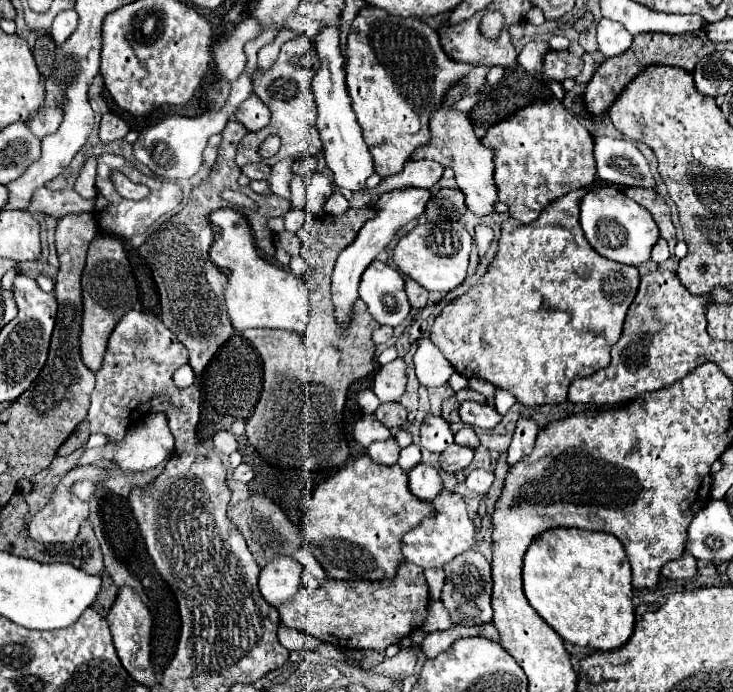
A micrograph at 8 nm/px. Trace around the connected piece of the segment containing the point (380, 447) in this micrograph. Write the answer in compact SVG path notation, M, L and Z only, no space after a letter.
M384 440L384 442L372 442L368 448L366 448L368 456L378 462L378 464L384 464L384 466L390 466L390 464L396 464L398 460L398 454L400 454L400 446L396 444L396 440Z

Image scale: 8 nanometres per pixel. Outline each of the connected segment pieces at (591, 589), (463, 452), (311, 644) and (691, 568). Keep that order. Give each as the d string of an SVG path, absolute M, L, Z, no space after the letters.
M580 528L544 530L526 550L522 576L528 602L566 642L614 650L630 638L634 630L632 570L616 536Z
M452 444L448 446L440 458L438 458L438 464L444 472L448 474L456 474L456 472L462 472L470 466L474 458L474 450L472 448L466 448L466 446L458 446L458 444Z
M284 624L278 626L278 640L289 651L296 651L302 648L315 649L322 644L318 638L314 638L312 634L306 634L302 630L296 628L288 628Z
M682 554L678 560L674 562L668 562L664 568L662 568L662 574L666 578L694 578L698 572L696 568L696 560L690 556L690 554Z

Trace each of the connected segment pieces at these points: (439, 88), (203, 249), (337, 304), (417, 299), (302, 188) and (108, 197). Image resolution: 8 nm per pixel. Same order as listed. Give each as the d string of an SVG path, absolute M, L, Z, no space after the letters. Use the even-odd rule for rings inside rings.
M366 6L352 22L352 32L346 48L346 86L352 98L356 120L362 126L364 142L374 158L374 168L382 178L394 176L402 170L416 148L430 142L430 116L442 106L446 92L474 66L454 62L440 46L438 32L418 18L390 16L386 10Z
M234 120L226 124L222 132L222 144L218 148L218 158L212 170L208 172L208 176L198 186L192 188L188 204L170 220L166 220L156 232L152 232L138 250L140 256L150 264L152 276L160 292L160 308L162 308L160 318L166 326L170 326L170 330L174 330L176 338L188 348L190 352L188 364L192 366L196 378L202 376L206 364L212 360L216 350L234 334L232 322L226 312L226 302L224 302L224 288L228 284L228 276L222 274L222 270L208 256L210 242L212 242L212 226L210 226L208 214L212 210L230 206L226 200L220 198L220 192L224 188L232 188L232 190L242 190L250 194L250 198L258 206L256 210L250 210L250 226L254 232L254 240L256 240L256 246L270 256L276 252L276 246L274 246L274 234L272 230L268 230L266 222L290 210L288 200L274 194L260 196L252 192L250 186L238 184L240 170L236 168L234 156L236 156L238 142L244 138L244 134L246 134L246 128L240 122Z
M398 188L398 190L390 190L390 192L382 194L380 200L376 202L376 216L372 220L368 220L360 228L354 242L348 244L340 252L336 270L332 274L332 302L334 302L334 318L336 318L336 324L340 326L342 334L350 328L350 322L352 322L352 310L354 310L354 302L358 300L358 284L360 284L362 272L370 266L372 260L376 260L380 250L392 242L392 238L396 236L396 232L402 226L416 220L424 212L428 200L430 200L430 190L426 190L426 188Z
M406 280L406 294L408 294L408 300L412 304L412 308L422 308L428 300L428 292L414 280Z
M300 174L300 176L292 176L292 180L290 180L292 206L298 210L306 208L306 178L308 178L308 174Z
M104 154L98 158L98 176L96 176L96 190L98 190L98 200L96 200L96 210L94 210L94 216L98 218L98 224L104 232L108 234L118 234L122 238L132 238L136 234L142 234L150 224L154 224L162 214L174 210L180 200L182 200L182 190L178 184L172 184L172 182L166 182L166 180L158 180L158 178L150 178L150 176L144 176L140 170L136 170L136 182L140 184L146 184L150 186L152 190L152 196L144 198L144 200L124 200L116 190L114 190L114 184L112 184L112 172L114 170L120 170L122 174L130 176L132 174L132 164L126 162L122 156L110 156L110 154Z

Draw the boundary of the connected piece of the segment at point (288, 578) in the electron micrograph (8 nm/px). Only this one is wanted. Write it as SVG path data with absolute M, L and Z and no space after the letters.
M276 558L270 562L270 566L262 568L258 582L264 600L274 608L288 604L300 588L300 574L302 566L294 558Z

